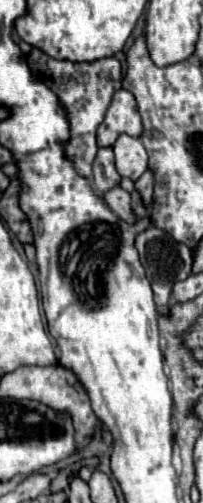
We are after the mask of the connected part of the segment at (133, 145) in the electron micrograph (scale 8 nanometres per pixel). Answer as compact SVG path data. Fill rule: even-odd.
M122 134L116 144L112 146L116 154L116 170L120 176L132 178L134 182L144 174L148 168L148 154L140 138Z

